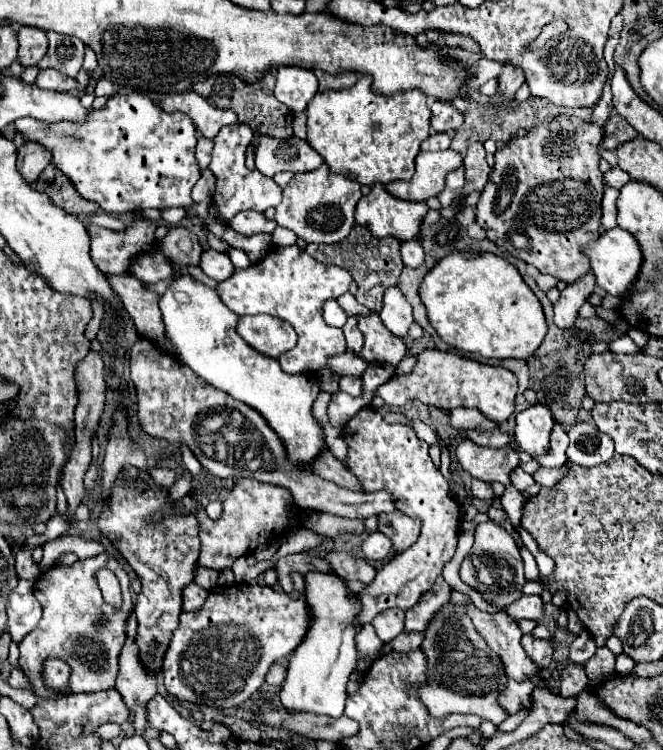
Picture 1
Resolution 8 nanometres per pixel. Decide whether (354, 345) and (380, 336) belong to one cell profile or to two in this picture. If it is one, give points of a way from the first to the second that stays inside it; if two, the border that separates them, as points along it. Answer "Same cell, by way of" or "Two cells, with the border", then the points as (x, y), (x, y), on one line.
Two cells, with the border (356, 316), (358, 329), (362, 332), (362, 335), (364, 336), (364, 346), (362, 352), (360, 353), (360, 356)

